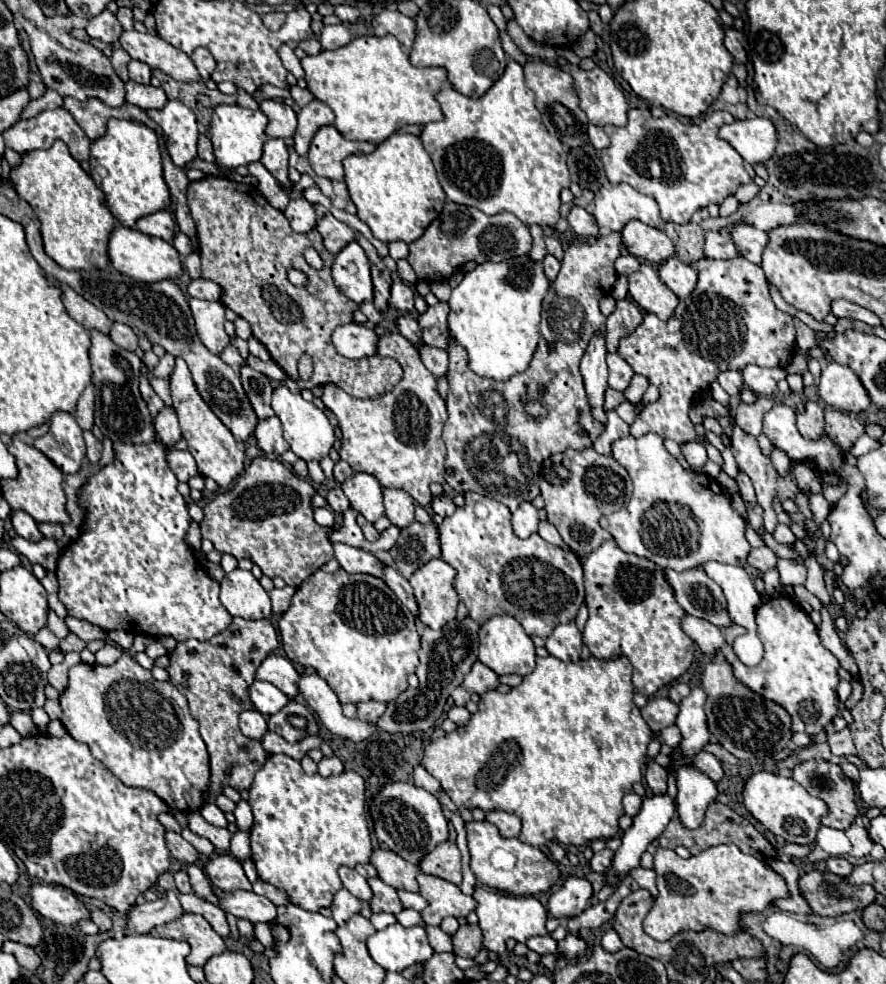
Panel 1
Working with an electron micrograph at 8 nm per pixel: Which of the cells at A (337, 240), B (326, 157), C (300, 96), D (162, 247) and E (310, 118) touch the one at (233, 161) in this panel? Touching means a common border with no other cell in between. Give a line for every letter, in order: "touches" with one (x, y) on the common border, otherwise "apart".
A: apart
B: apart
C: apart
D: apart
E: apart

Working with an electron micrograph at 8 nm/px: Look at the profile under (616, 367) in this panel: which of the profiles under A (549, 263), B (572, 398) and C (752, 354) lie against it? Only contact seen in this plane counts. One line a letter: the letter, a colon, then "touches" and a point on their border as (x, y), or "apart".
A: apart
B: apart
C: touches (625, 361)

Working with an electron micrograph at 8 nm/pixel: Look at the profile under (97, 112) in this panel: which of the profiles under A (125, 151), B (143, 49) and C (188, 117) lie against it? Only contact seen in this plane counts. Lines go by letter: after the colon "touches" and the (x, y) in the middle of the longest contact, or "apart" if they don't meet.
A: touches (126, 119)
B: apart
C: touches (156, 123)

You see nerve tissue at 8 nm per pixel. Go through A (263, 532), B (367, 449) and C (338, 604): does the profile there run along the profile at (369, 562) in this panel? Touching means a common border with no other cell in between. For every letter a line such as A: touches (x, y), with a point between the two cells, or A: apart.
A: touches (333, 550)
B: apart
C: touches (361, 573)

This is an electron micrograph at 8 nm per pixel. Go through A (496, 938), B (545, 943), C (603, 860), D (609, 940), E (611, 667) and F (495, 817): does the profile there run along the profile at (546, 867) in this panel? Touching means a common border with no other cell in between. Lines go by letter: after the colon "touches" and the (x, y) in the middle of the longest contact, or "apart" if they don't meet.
A: touches (508, 893)
B: apart
C: apart
D: apart
E: touches (530, 844)
F: touches (499, 831)

